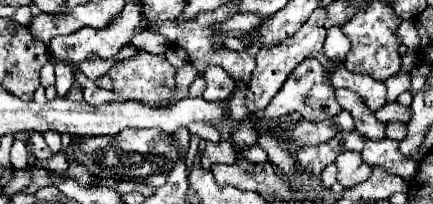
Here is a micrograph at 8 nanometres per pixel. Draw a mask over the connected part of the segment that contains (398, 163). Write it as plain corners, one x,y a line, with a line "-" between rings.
364,139
364,149
360,155
366,165
380,165
392,175
404,177
406,181
410,181
412,175
416,173
416,161
400,155
400,151
396,151
396,141
390,139
380,141

